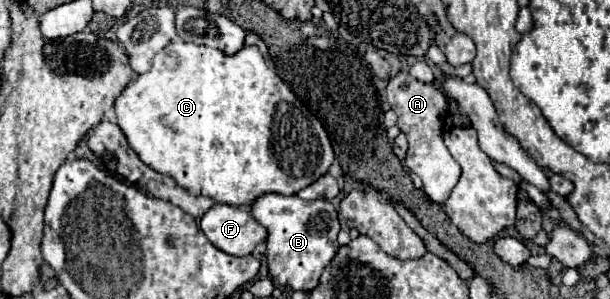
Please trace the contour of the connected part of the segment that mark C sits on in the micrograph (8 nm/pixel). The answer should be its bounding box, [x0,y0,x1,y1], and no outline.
[115,42,335,206]

